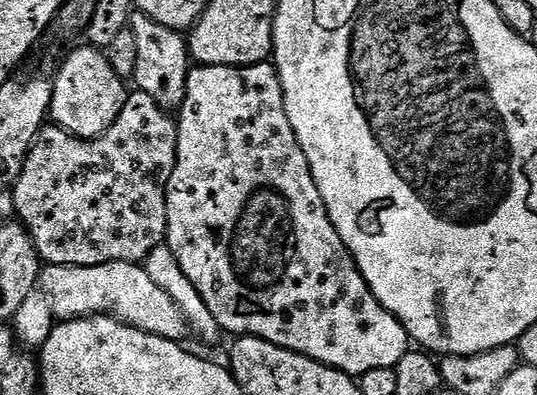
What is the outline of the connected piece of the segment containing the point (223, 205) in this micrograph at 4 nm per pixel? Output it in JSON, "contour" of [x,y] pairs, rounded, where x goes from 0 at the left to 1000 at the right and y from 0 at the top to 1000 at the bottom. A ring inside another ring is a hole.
{"contour":[[[507,157],[467,162],[456,172],[428,167],[391,167],[376,162],[359,170],[350,185],[346,208],[346,248],[331,278],[331,322],[328,327],[328,418],[324,441],[317,441],[313,489],[309,491],[309,532],[313,534],[313,595],[309,623],[331,653],[331,673],[339,673],[339,694],[354,709],[361,734],[384,765],[391,795],[412,833],[434,841],[434,853],[471,851],[488,856],[510,876],[525,876],[542,891],[575,901],[579,911],[600,916],[616,932],[657,957],[669,957],[689,937],[736,932],[741,916],[764,886],[764,853],[749,815],[726,785],[719,785],[696,754],[682,704],[667,684],[655,638],[641,620],[629,582],[622,582],[622,562],[615,562],[607,522],[600,511],[600,491],[581,448],[577,420],[570,410],[570,390],[547,339],[547,319],[540,319],[540,299],[533,289],[533,258],[521,192],[514,165]]]}

